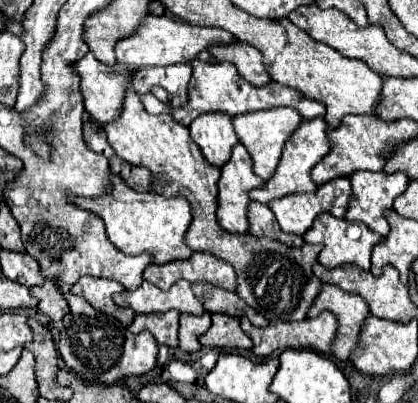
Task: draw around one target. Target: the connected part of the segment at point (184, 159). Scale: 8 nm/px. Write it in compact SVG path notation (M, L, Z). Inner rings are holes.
M121 63L113 65L115 73L127 77L127 91L121 115L103 125L107 139L115 153L131 165L147 167L153 173L153 193L163 193L167 197L185 195L193 207L193 223L185 235L185 243L193 251L213 253L217 259L227 261L235 267L239 279L237 295L247 301L257 313L263 313L269 321L301 321L307 317L307 309L313 305L315 297L321 293L321 281L313 273L313 265L321 253L321 245L305 243L303 247L287 247L277 241L253 237L253 235L235 235L225 231L217 223L217 179L221 171L215 165L209 165L199 147L189 137L189 129L181 125L173 115L149 115L139 99L139 93L133 89L133 73L123 69Z

